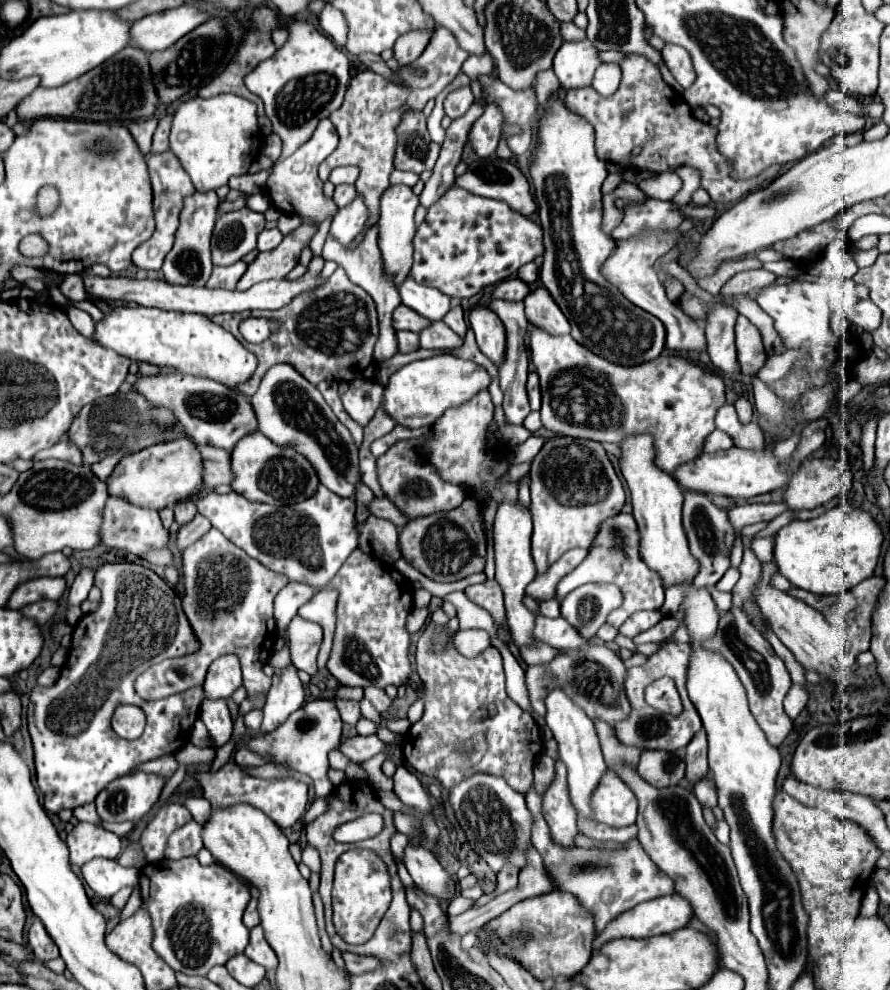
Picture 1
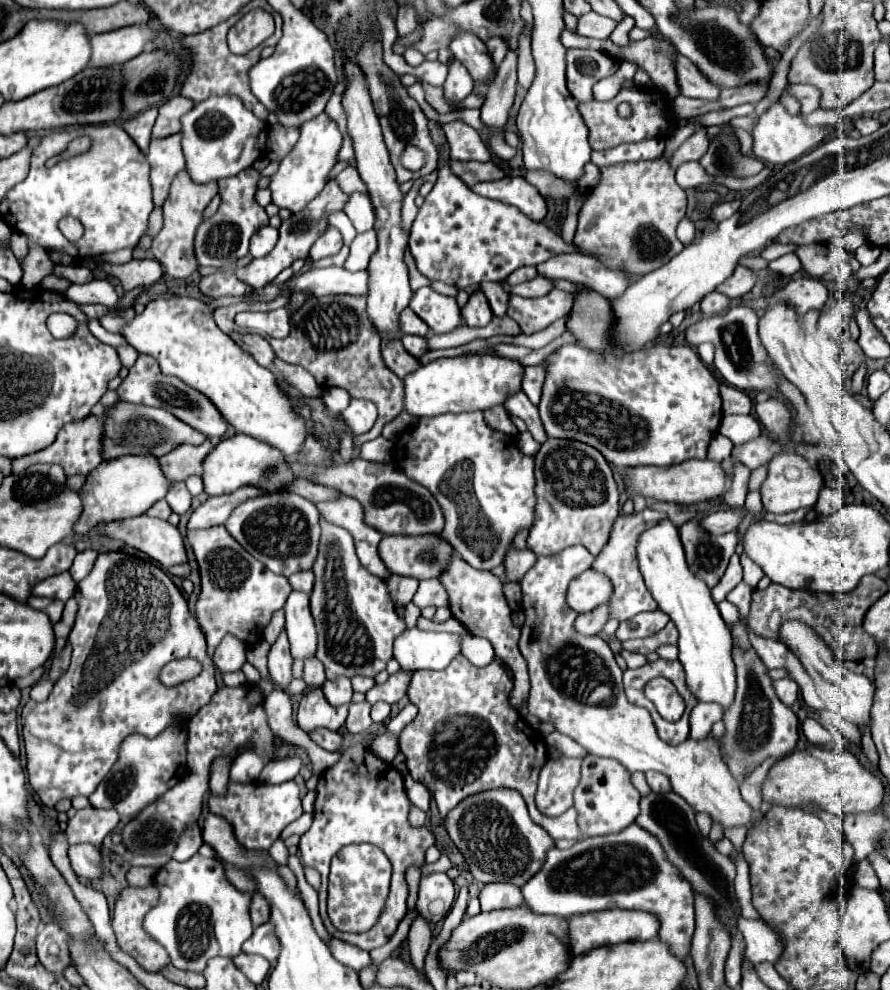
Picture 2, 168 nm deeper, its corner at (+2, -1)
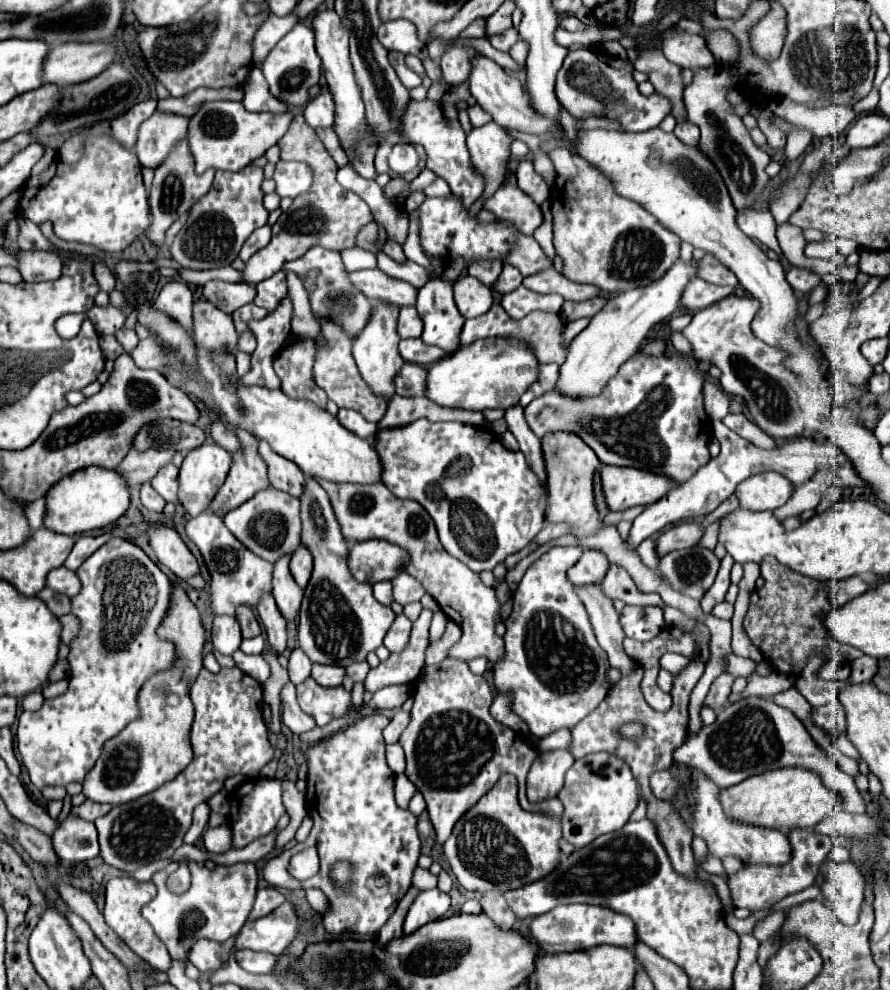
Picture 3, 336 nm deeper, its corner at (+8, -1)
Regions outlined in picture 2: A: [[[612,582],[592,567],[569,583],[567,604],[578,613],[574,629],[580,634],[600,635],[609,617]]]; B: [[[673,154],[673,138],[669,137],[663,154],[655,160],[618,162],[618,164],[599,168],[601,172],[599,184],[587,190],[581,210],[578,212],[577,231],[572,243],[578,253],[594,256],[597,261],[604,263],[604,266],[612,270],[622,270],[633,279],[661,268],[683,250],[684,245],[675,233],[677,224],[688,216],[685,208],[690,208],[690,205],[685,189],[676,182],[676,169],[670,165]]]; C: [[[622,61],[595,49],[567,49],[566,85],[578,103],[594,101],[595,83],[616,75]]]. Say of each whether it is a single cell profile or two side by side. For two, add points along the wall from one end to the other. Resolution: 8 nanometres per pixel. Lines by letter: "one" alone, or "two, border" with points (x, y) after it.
A: two, border (608, 601), (587, 612), (578, 614)
B: one
C: one

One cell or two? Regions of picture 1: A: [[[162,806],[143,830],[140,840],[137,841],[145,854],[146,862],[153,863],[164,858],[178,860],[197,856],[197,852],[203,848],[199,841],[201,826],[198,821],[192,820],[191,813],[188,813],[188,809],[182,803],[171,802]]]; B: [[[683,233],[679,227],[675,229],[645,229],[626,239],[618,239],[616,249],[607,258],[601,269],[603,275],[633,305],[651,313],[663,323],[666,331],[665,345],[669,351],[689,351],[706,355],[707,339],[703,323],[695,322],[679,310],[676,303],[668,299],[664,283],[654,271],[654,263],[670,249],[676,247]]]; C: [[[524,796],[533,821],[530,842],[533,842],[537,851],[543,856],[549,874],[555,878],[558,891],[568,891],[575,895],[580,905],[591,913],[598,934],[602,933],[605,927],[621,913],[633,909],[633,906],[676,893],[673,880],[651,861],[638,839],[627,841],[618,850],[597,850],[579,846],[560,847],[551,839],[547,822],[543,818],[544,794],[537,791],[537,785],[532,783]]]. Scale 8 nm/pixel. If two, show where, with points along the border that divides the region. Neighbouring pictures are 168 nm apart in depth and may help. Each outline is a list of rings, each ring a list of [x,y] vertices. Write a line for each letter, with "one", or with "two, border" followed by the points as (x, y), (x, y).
A: two, border (192, 820), (177, 828), (168, 837), (164, 857)
B: one
C: one

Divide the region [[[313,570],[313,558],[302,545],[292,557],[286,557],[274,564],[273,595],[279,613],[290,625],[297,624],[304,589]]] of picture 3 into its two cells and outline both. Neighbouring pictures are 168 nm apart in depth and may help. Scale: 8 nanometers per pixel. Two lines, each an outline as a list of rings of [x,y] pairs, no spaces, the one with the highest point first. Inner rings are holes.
[[[300,546],[300,548],[292,554],[288,569],[291,571],[291,576],[295,579],[297,585],[300,586],[301,589],[305,589],[313,570],[313,558],[306,546]]]
[[[290,557],[281,559],[274,564],[273,595],[279,613],[290,625],[297,624],[300,613],[304,589],[297,585],[289,571]]]

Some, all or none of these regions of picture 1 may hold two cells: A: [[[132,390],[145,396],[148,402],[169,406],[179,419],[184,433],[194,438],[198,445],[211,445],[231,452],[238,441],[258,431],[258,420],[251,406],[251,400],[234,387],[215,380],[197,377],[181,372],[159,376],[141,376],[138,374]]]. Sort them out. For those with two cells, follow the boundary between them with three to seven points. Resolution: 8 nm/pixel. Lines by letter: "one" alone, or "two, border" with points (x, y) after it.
A: one

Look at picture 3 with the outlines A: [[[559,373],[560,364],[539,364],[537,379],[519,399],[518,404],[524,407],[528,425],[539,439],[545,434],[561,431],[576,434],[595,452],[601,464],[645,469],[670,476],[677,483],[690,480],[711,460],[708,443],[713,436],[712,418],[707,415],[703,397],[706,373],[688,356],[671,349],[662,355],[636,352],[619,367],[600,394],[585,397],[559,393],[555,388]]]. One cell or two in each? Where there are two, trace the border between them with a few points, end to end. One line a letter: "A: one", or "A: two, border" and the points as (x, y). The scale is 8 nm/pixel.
A: two, border (554, 388), (552, 387), (539, 397), (535, 397), (524, 407)

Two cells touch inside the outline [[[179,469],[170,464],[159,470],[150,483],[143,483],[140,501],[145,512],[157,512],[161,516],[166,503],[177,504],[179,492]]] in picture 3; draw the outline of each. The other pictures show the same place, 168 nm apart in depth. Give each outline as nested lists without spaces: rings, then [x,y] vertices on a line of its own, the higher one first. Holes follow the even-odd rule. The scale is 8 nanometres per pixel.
[[[173,464],[164,466],[150,482],[156,494],[159,494],[166,503],[177,504],[180,502],[178,499],[179,469]]]
[[[143,483],[141,488],[140,501],[142,502],[145,512],[157,512],[158,516],[161,516],[166,502],[163,498],[156,494],[155,489],[151,487],[151,483]]]

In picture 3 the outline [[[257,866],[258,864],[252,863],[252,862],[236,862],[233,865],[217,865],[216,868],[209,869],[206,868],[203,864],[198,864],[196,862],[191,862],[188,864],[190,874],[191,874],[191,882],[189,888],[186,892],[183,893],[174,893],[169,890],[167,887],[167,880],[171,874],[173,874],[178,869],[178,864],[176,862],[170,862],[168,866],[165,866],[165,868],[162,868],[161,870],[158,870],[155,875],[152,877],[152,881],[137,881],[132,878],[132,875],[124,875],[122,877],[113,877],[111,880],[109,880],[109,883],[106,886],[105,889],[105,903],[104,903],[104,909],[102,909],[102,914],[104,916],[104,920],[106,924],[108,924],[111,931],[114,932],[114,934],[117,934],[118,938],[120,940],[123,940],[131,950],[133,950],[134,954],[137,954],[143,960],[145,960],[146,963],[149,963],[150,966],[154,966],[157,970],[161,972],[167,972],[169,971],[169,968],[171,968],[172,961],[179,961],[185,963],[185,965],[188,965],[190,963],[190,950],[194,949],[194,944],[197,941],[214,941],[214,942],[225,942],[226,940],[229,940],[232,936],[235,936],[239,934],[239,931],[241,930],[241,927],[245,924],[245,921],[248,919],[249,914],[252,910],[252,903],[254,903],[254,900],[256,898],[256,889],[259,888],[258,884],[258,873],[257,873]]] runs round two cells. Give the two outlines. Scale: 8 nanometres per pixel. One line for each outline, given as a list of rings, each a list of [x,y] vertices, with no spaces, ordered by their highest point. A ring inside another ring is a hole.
[[[170,862],[168,866],[158,870],[152,877],[153,884],[156,886],[157,894],[151,902],[145,904],[142,909],[142,916],[155,934],[161,939],[162,944],[167,947],[171,961],[179,961],[188,965],[190,963],[190,950],[194,949],[197,941],[225,942],[232,936],[239,934],[241,927],[245,924],[252,910],[252,903],[256,898],[258,884],[258,864],[252,862],[236,862],[233,865],[217,865],[216,868],[209,869],[203,864],[191,862],[188,864],[191,882],[189,888],[183,893],[174,893],[167,887],[167,880],[171,874],[178,869],[176,862]]]
[[[124,875],[122,877],[113,877],[105,889],[105,903],[102,914],[106,924],[111,931],[117,934],[120,940],[123,940],[134,954],[137,954],[150,966],[154,966],[161,972],[169,971],[172,961],[161,939],[151,929],[149,922],[142,916],[142,909],[145,904],[151,902],[157,894],[156,886],[153,881],[137,881],[132,878],[132,875]]]

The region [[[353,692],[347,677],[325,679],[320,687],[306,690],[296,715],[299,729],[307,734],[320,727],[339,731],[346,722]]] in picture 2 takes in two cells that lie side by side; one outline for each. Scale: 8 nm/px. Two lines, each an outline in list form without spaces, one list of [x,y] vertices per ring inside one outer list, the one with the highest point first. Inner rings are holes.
[[[337,677],[334,680],[325,679],[325,683],[321,686],[322,692],[329,705],[341,706],[350,704],[353,690],[352,682],[347,677]]]
[[[321,687],[306,690],[299,702],[297,725],[299,729],[308,732],[316,728],[339,731],[344,726],[348,716],[348,705],[332,706],[326,701]]]

